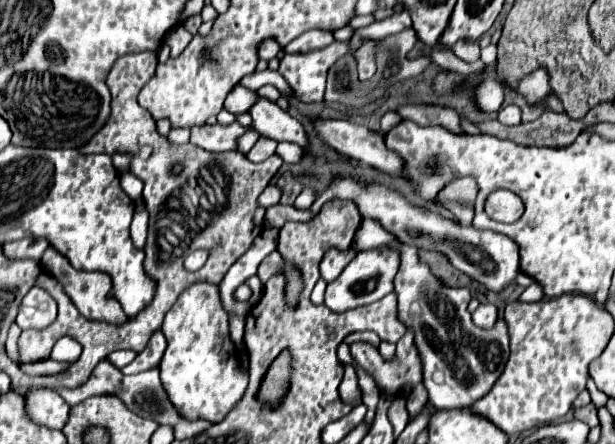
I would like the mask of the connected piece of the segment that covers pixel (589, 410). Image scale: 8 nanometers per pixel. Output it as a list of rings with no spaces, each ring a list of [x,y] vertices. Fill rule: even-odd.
[[[590,404],[590,406],[582,406],[582,408],[574,410],[574,418],[576,418],[576,420],[580,420],[580,422],[584,422],[584,424],[588,424],[590,428],[598,426],[598,418],[596,418],[596,406],[594,406],[594,404]]]

